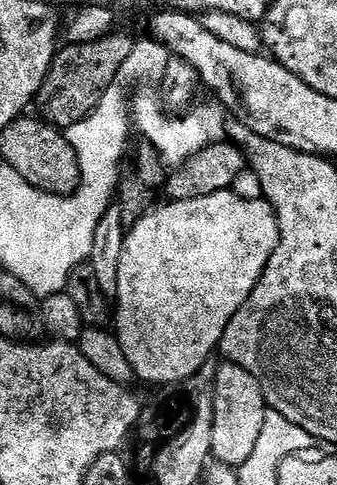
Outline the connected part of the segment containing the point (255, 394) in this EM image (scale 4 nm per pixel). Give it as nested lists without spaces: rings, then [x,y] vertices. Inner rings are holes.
[[[220,362],[217,366],[213,397],[212,456],[236,469],[245,461],[249,461],[249,456],[261,437],[261,425],[265,425],[267,410],[269,408],[257,377],[253,377],[253,373],[241,369],[236,363]]]

